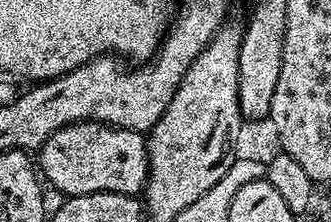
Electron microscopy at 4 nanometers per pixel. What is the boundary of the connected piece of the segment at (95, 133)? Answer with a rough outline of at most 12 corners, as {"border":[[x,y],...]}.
{"border":[[80,121],[39,150],[65,197],[144,190],[144,132]]}

